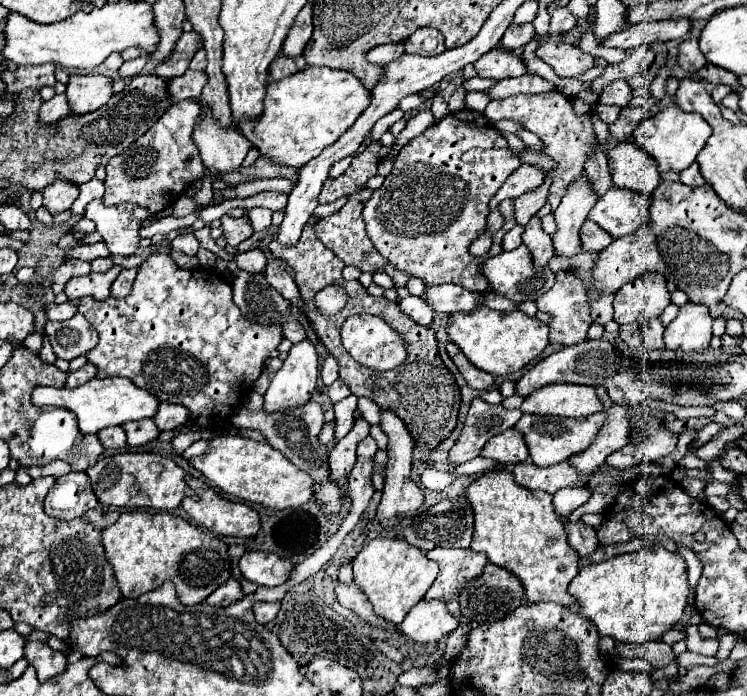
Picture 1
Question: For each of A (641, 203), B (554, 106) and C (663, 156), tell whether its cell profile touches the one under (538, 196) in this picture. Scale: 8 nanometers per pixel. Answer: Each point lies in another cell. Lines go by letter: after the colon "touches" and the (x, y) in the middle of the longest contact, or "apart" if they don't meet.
A: apart
B: touches (548, 187)
C: apart

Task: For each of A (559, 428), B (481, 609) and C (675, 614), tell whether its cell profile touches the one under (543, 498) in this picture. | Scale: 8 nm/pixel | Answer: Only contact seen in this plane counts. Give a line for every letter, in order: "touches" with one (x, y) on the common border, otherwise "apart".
A: apart
B: touches (514, 574)
C: touches (569, 584)

